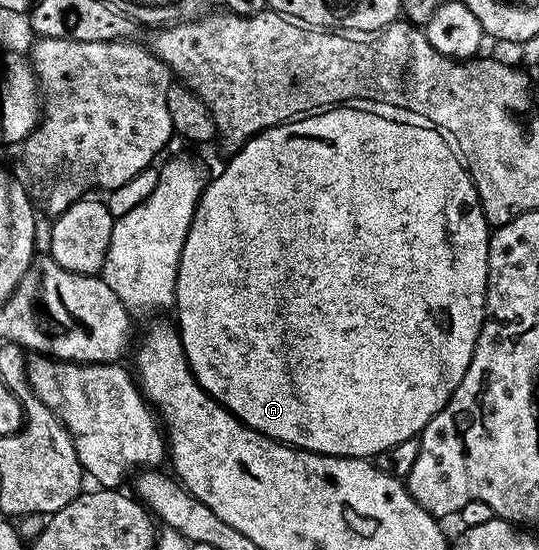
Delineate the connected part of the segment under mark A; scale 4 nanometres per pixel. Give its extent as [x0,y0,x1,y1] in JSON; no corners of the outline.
[175,105,490,459]

